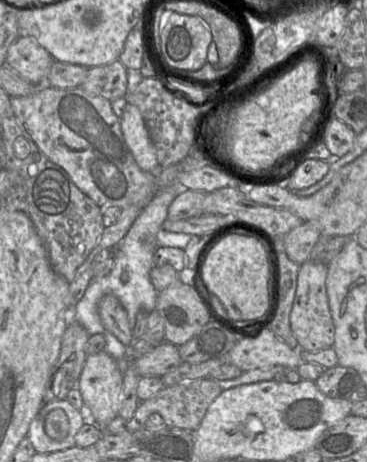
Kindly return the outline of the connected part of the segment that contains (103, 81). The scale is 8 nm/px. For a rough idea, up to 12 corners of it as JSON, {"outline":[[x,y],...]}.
{"outline":[[119,59],[88,68],[80,87],[114,101],[127,94]]}

